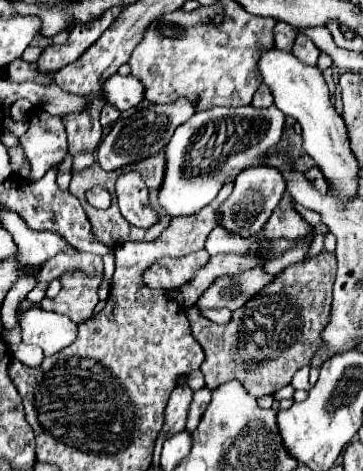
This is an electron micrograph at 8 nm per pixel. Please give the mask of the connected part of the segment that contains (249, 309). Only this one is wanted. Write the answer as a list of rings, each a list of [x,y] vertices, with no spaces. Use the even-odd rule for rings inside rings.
[[[321,251],[315,257],[289,265],[269,285],[265,285],[263,291],[257,293],[249,303],[233,311],[233,317],[227,325],[217,325],[211,323],[209,319],[203,319],[199,311],[195,311],[195,307],[185,309],[185,315],[191,321],[193,335],[205,351],[205,361],[201,365],[201,371],[205,375],[205,387],[213,391],[215,387],[231,379],[237,379],[247,389],[249,395],[255,395],[259,399],[263,395],[273,395],[281,387],[289,385],[295,371],[311,363],[311,359],[319,353],[323,345],[321,331],[329,323],[331,289],[335,283],[335,273],[337,259],[335,253],[331,251]],[[277,319],[283,319],[283,333],[273,329],[275,325],[273,321]],[[255,331],[263,331],[261,345],[259,343],[239,345],[237,341],[239,333],[251,337]]]

